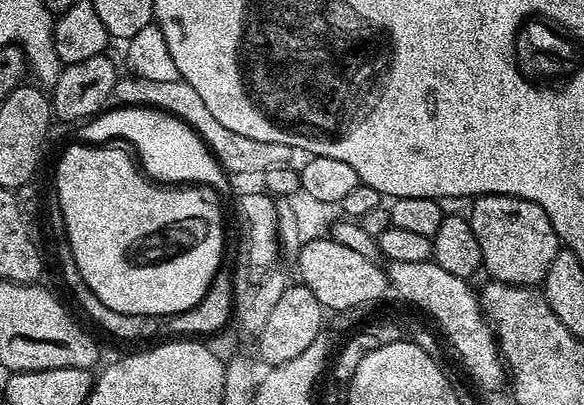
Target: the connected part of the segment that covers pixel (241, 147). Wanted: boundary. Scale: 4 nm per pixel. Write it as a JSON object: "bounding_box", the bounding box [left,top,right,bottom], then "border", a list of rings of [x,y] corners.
{"bounding_box":[113,76,293,176],"border":[[[134,76],[126,77],[120,77],[115,83],[113,98],[116,103],[127,108],[162,110],[165,114],[180,118],[187,127],[195,131],[195,135],[215,155],[219,165],[228,175],[255,174],[255,176],[259,176],[269,168],[284,165],[290,159],[287,157],[293,154],[292,147],[280,142],[253,140],[250,136],[240,136],[237,132],[232,132],[230,128],[225,128],[225,124],[220,124],[214,118],[213,112],[209,112],[209,108],[205,108],[205,103],[202,102],[201,96],[197,96],[193,84],[189,84],[181,77],[170,81],[145,80]]]}

